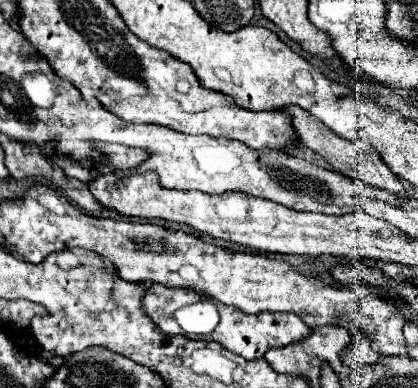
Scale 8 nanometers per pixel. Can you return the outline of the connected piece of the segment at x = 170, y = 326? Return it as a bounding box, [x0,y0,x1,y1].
[142,284,206,334]

